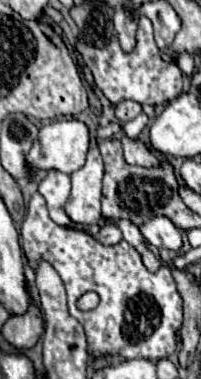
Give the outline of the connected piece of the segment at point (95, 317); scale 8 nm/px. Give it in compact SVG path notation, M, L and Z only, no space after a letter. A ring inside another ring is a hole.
M34 193L28 203L28 211L22 221L20 235L22 235L22 249L24 249L30 265L36 267L36 263L40 259L46 259L62 277L66 293L68 293L68 309L70 309L72 317L76 317L82 323L86 337L88 337L88 345L92 347L90 349L92 355L120 355L124 359L146 357L146 359L158 361L158 359L164 359L176 352L176 331L182 325L183 303L180 293L176 291L176 283L172 279L168 265L160 265L160 269L156 273L150 273L142 263L142 255L130 243L120 241L116 245L102 245L88 233L56 225L48 215L46 201L38 193ZM88 291L98 293L100 301L92 311L82 311L82 309L78 309L76 301Z

